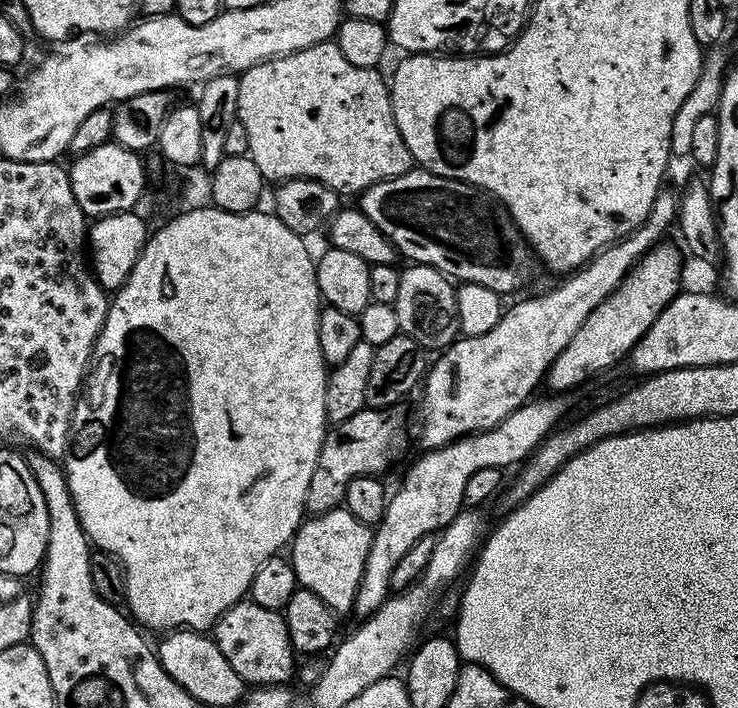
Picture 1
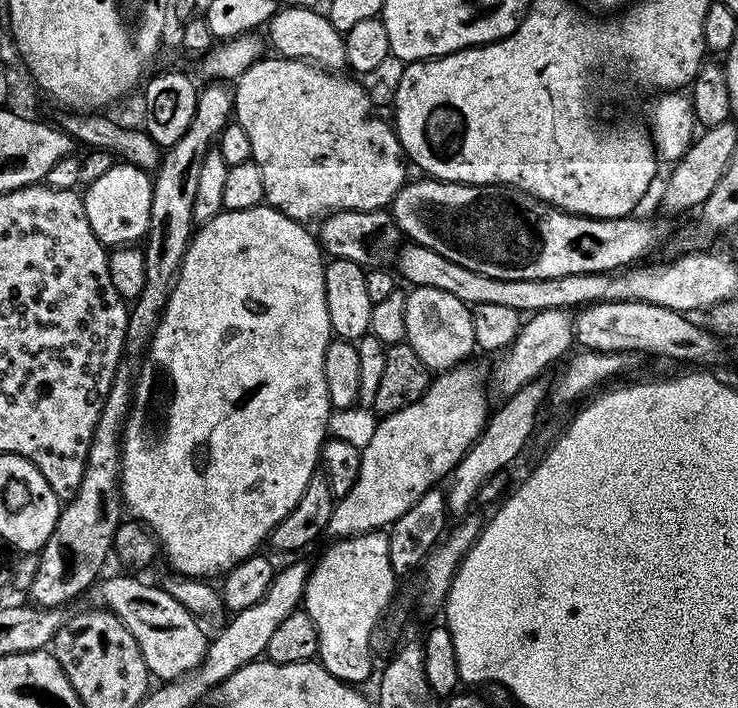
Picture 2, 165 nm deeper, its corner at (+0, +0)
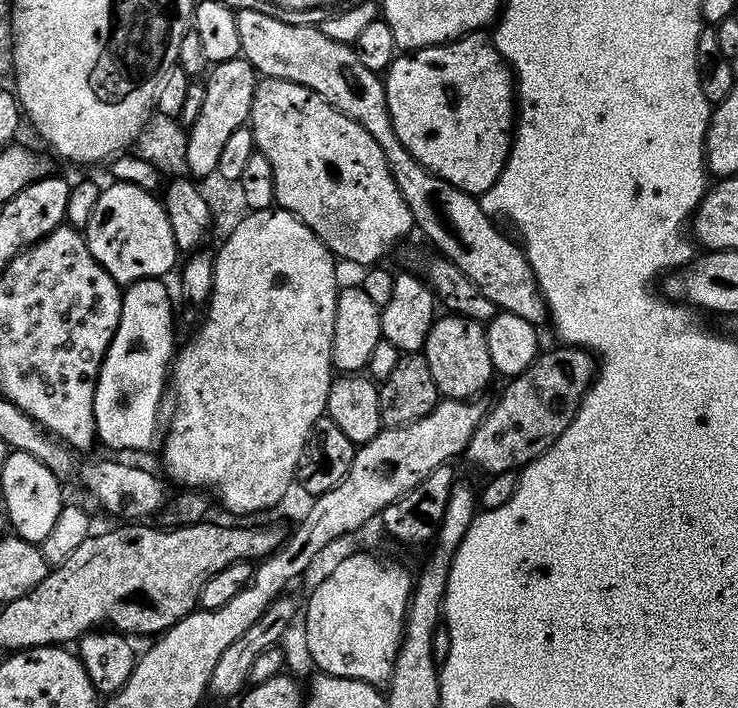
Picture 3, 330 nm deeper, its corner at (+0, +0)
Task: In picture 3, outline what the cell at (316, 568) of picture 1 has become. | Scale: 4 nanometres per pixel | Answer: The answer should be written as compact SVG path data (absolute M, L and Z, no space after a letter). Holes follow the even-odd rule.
M356 552L353 556L344 556L332 568L332 573L313 590L308 596L308 605L303 605L302 620L304 616L304 640L308 643L308 656L317 664L321 673L330 676L341 676L342 678L350 678L351 680L361 680L367 684L375 684L377 686L387 685L392 678L394 670L394 662L396 655L400 649L400 643L404 637L404 619L408 613L408 601L412 598L413 577L408 577L408 572L400 564L391 564L388 560L383 560L380 556L371 556L368 552Z

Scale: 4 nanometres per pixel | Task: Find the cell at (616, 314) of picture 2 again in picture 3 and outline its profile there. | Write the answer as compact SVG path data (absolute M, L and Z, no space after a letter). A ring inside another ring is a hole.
M239 10L236 12L236 21L238 22L238 42L240 43L240 56L249 60L252 67L256 69L261 77L269 80L285 80L300 84L303 88L310 89L317 97L330 106L337 108L342 114L346 114L352 120L358 122L378 142L386 162L390 166L390 174L406 202L410 206L413 225L417 229L424 231L424 236L433 244L435 251L446 257L494 306L501 312L518 314L518 318L526 318L526 322L537 326L543 325L544 320L549 319L548 304L544 301L542 290L536 281L534 270L530 266L528 256L524 253L523 247L515 239L507 240L498 229L495 228L493 217L488 216L480 205L479 199L471 192L464 192L458 186L446 182L441 176L435 176L431 170L424 168L422 162L418 162L402 146L398 134L394 130L394 122L390 118L390 110L386 102L386 90L384 81L374 70L366 70L362 66L362 61L358 59L355 47L342 42L334 42L334 38L326 38L326 34L319 28L311 24L302 26L290 26L286 22L278 22L278 18L270 18L270 14L258 14L258 10Z

